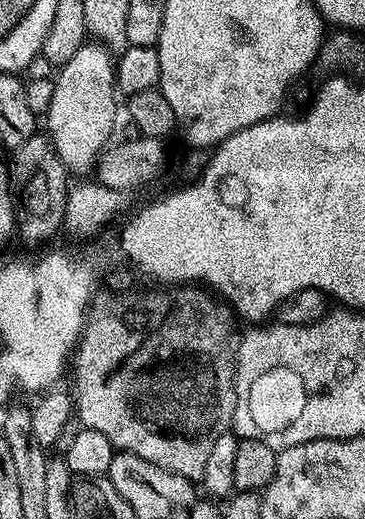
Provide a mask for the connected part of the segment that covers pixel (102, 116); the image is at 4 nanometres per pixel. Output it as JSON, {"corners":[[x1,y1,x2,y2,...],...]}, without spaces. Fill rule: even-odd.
{"corners":[[96,40,86,41,79,52,75,52,75,56,56,71,53,87,55,92,51,96,51,104,43,116,44,129,66,171,70,175,83,174,92,169,101,151,110,145,114,137,113,121,117,118,117,110,119,114,119,91,110,51]]}

